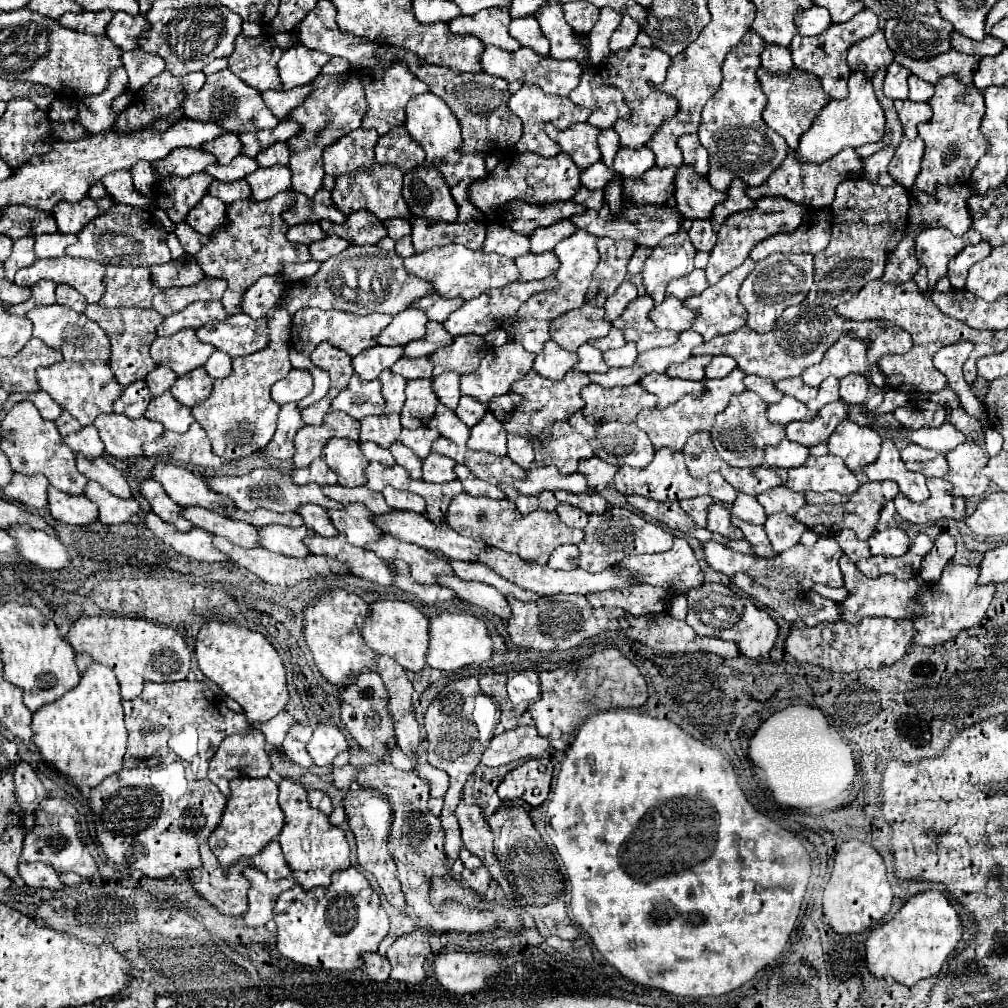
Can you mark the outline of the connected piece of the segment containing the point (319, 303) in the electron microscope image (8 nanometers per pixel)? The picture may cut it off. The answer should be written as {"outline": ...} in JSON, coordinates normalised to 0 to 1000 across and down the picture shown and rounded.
{"outline":[[[347,243],[333,255],[327,255],[319,261],[317,269],[306,277],[288,283],[276,305],[284,301],[288,311],[302,307],[302,305],[315,305],[315,307],[337,307],[355,313],[367,311],[385,311],[393,313],[405,307],[411,299],[431,291],[429,281],[415,277],[413,273],[401,267],[401,257],[393,249],[381,249],[375,243]]]}

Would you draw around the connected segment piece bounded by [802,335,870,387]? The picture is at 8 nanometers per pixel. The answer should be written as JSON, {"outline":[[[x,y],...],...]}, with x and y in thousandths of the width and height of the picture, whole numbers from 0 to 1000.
{"outline":[[[835,332],[835,336],[831,336],[831,340],[823,344],[823,348],[819,348],[815,360],[802,364],[796,376],[812,384],[823,372],[835,376],[843,370],[863,370],[863,362],[859,360],[859,342],[847,336],[847,332]]]}

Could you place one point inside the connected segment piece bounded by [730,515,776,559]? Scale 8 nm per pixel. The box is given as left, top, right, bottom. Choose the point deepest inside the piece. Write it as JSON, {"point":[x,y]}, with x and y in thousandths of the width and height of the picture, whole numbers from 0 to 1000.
{"point":[750,532]}

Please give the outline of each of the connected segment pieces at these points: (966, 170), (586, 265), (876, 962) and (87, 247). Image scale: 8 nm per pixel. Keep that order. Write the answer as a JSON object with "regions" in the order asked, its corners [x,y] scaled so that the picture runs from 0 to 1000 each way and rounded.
{"regions":[[[[944,74],[933,78],[933,82],[927,86],[929,92],[921,100],[927,114],[923,122],[911,124],[911,132],[919,144],[919,150],[915,158],[915,170],[907,180],[907,186],[921,193],[927,193],[931,184],[960,182],[966,164],[978,152],[978,140],[972,132],[972,122],[976,116],[976,96],[972,90],[968,86],[954,86],[954,82],[950,82],[950,78]]],[[[573,227],[569,233],[565,233],[563,237],[558,237],[552,245],[550,245],[550,251],[552,255],[556,257],[556,267],[552,271],[554,279],[556,279],[556,285],[554,287],[548,287],[548,289],[538,289],[534,293],[528,293],[518,305],[516,305],[516,311],[514,314],[510,316],[504,316],[500,320],[500,324],[504,326],[504,330],[508,330],[508,336],[506,340],[514,340],[518,342],[522,348],[528,348],[528,350],[536,350],[540,346],[540,340],[546,338],[546,332],[544,332],[544,322],[550,314],[569,307],[569,305],[575,305],[579,303],[579,293],[581,293],[581,285],[585,283],[585,277],[587,277],[587,269],[591,267],[593,263],[593,247],[591,247],[591,235]]],[[[933,884],[903,890],[895,902],[877,918],[871,918],[857,934],[859,957],[867,969],[885,969],[889,975],[907,977],[931,967],[954,930],[950,906]]],[[[115,201],[105,209],[105,213],[99,213],[97,217],[89,219],[79,231],[77,239],[65,247],[65,253],[69,255],[83,255],[93,257],[103,263],[117,261],[117,263],[161,263],[169,259],[169,247],[165,243],[165,229],[159,223],[159,219],[149,209],[133,209],[131,205]]]]}

